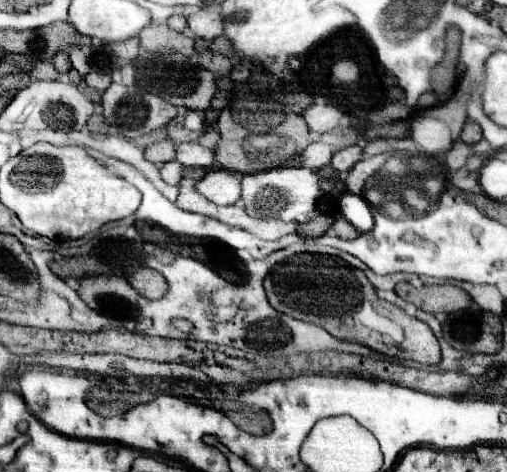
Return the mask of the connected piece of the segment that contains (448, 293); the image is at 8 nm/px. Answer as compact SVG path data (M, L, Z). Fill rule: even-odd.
M399 283L395 287L395 293L429 313L439 313L439 311L455 313L467 309L471 303L471 297L455 285L429 285L429 287L423 285L415 289L409 283Z

